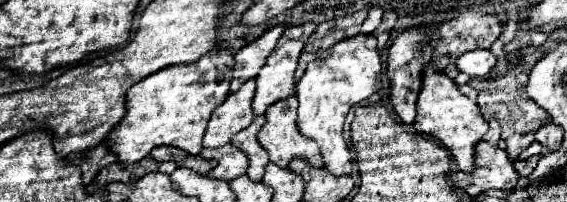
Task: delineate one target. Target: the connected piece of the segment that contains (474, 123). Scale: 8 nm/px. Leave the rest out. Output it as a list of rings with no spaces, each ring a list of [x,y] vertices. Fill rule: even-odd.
[[[428,62],[422,72],[422,90],[418,94],[416,110],[418,110],[416,120],[414,120],[416,132],[426,132],[426,134],[438,138],[452,152],[460,170],[472,168],[474,144],[480,142],[482,136],[488,132],[488,122],[482,118],[478,104],[474,100],[466,98],[458,90],[456,82],[452,78],[448,78],[444,72],[438,72],[432,66],[432,62]]]

